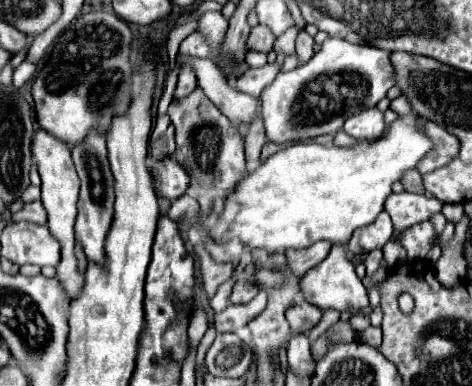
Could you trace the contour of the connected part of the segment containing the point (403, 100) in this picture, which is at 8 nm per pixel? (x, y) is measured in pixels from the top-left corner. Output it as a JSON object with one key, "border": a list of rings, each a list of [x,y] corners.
{"border":[[[400,94],[398,98],[394,98],[392,104],[390,104],[390,108],[394,112],[398,112],[398,116],[406,116],[406,114],[412,112],[412,106],[410,106],[410,102],[408,102],[408,98],[404,94]]]}

